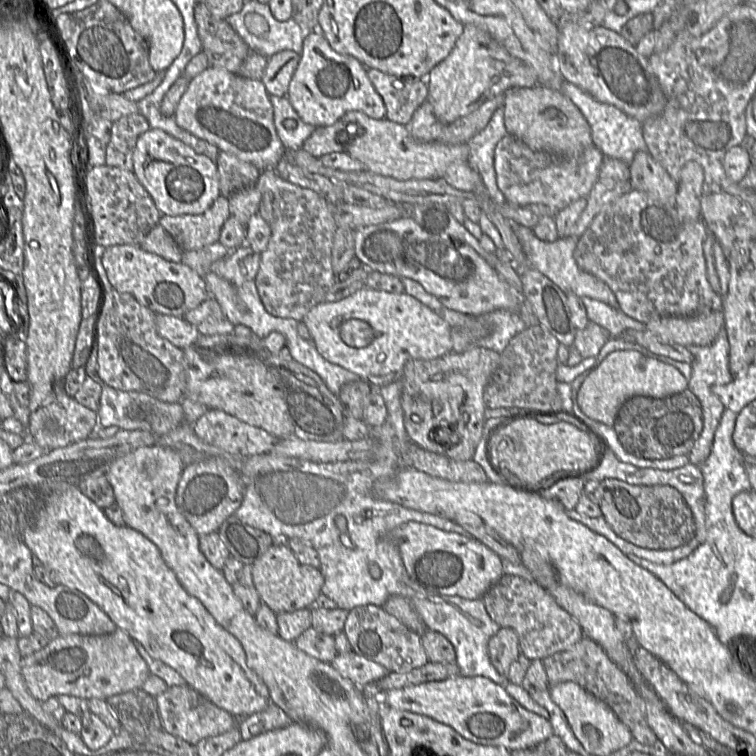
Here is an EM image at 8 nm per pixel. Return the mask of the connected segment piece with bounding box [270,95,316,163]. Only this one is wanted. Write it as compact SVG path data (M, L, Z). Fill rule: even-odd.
M270 95L273 119L277 134L285 147L282 159L293 162L293 152L302 149L305 140L316 127L306 124L299 117L286 96Z

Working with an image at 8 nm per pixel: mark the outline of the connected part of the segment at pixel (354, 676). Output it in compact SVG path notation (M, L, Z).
M352 651L338 653L331 661L331 665L341 676L351 680L358 687L377 682L389 673L384 666Z

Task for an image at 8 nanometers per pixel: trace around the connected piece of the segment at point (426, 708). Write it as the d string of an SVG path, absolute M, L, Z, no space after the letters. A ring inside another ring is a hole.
M461 674L382 693L384 704L428 716L456 730L464 738L509 751L534 746L554 734L550 721L520 705L505 690L485 676Z

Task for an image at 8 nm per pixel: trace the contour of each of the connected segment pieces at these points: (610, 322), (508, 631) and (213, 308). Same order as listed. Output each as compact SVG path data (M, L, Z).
M588 296L581 299L586 307L588 319L607 330L609 337L619 337L627 329L645 330L638 320L627 316L620 309Z
M500 628L489 639L487 649L493 666L506 677L510 665L520 654L517 633L511 628Z
M208 297L198 307L186 312L183 319L194 325L200 335L227 335L234 330L234 325L212 297Z

